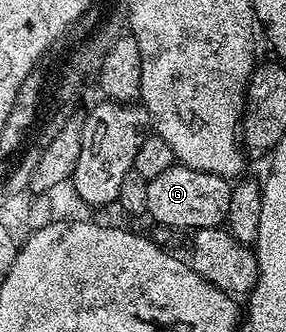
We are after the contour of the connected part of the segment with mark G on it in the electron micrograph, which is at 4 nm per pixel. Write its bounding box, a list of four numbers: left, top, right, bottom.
[148,163,232,228]

